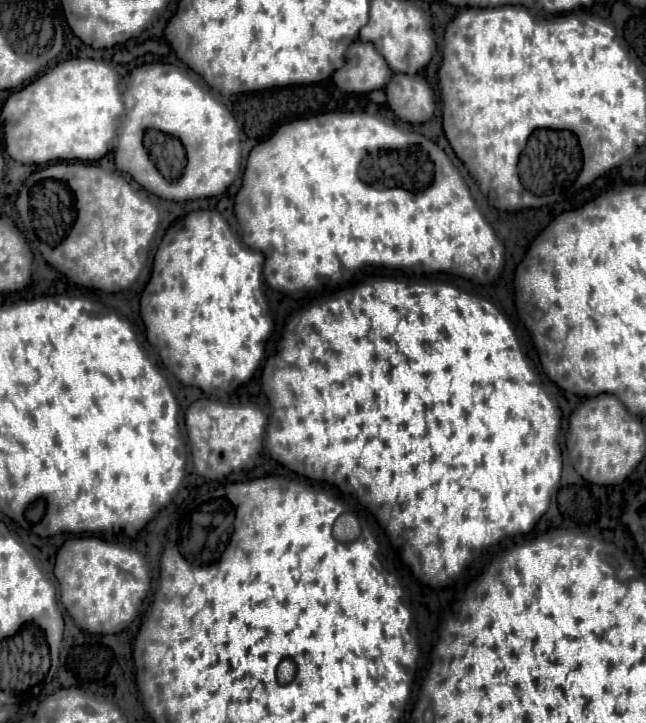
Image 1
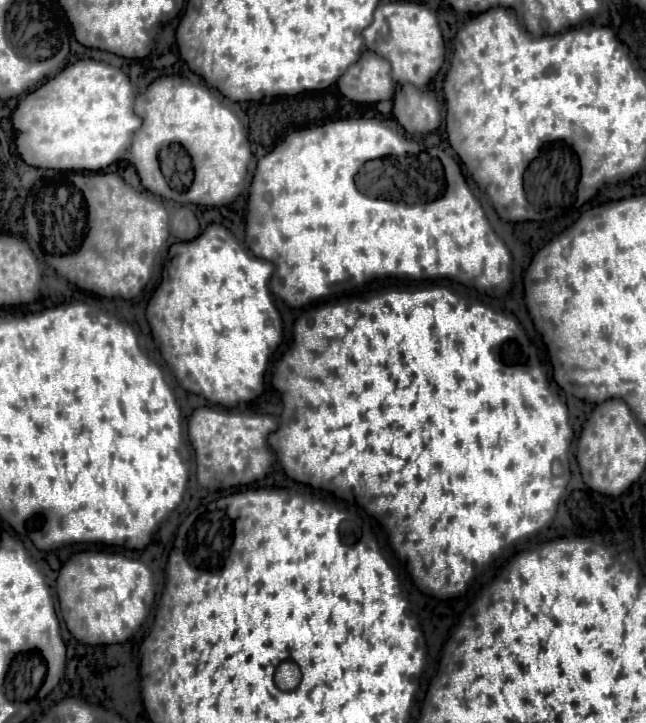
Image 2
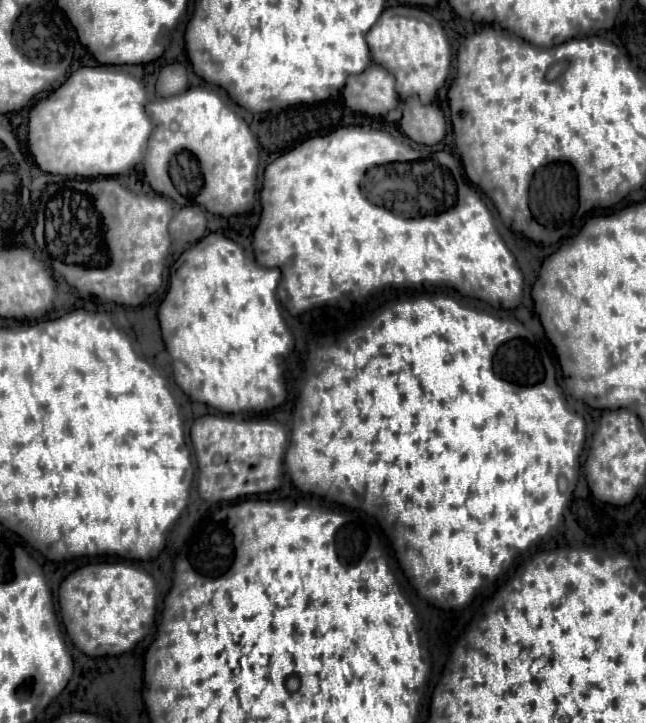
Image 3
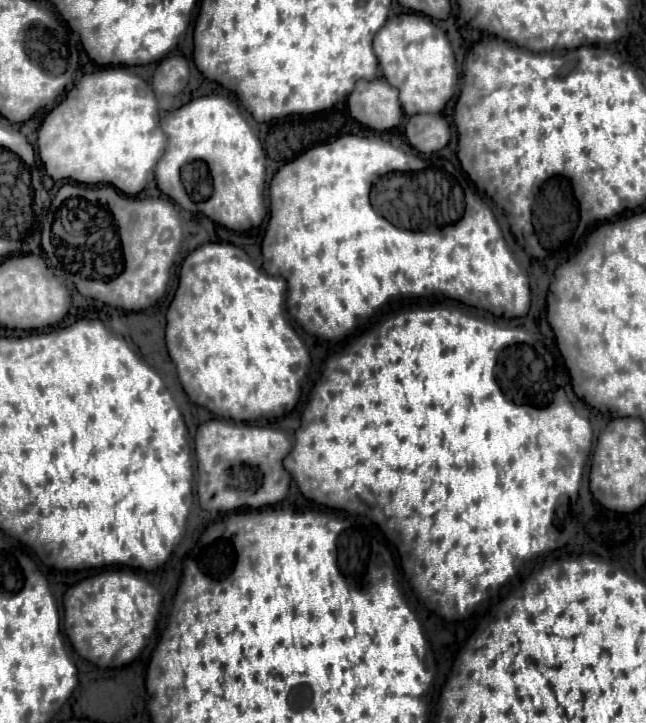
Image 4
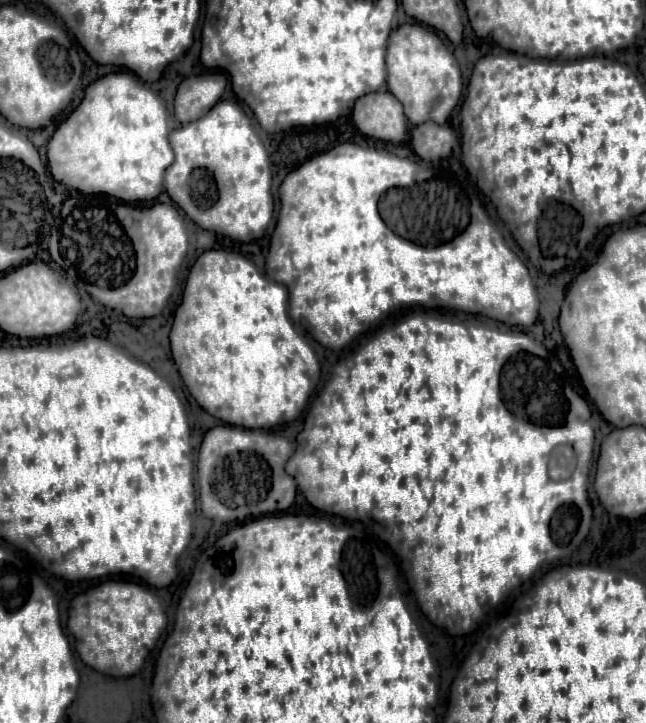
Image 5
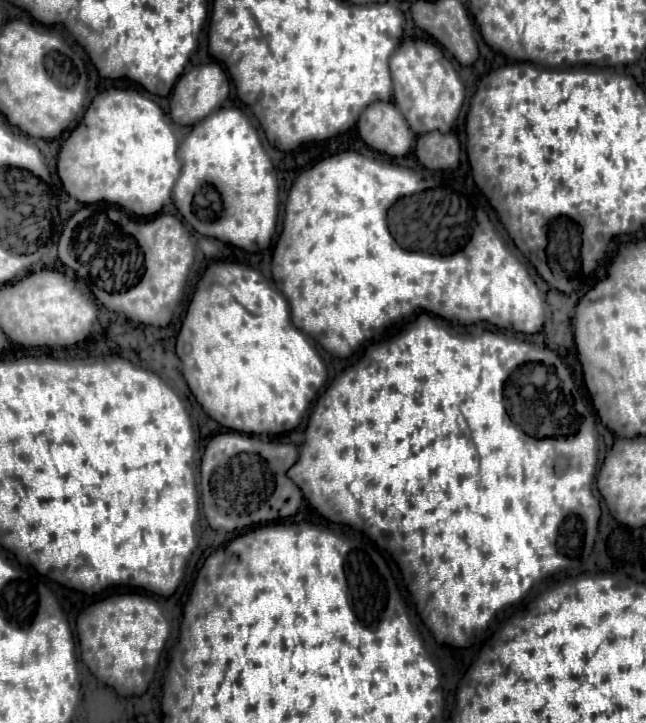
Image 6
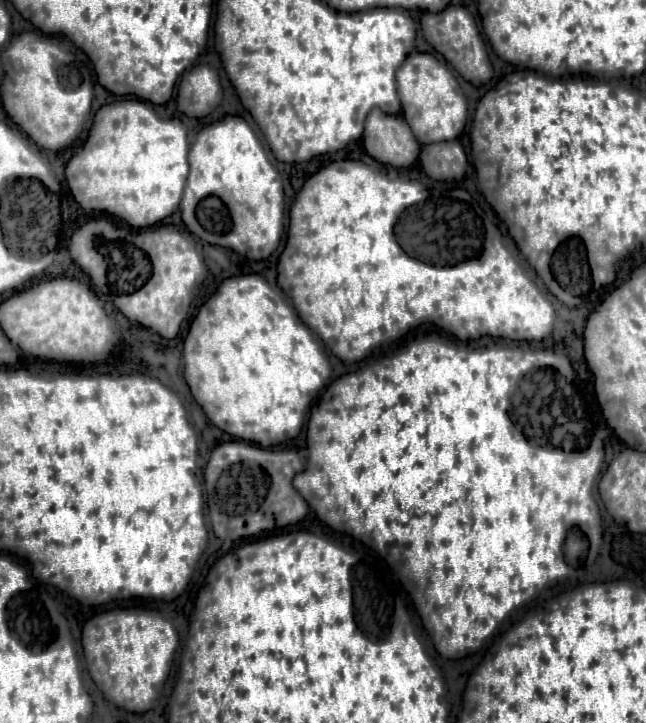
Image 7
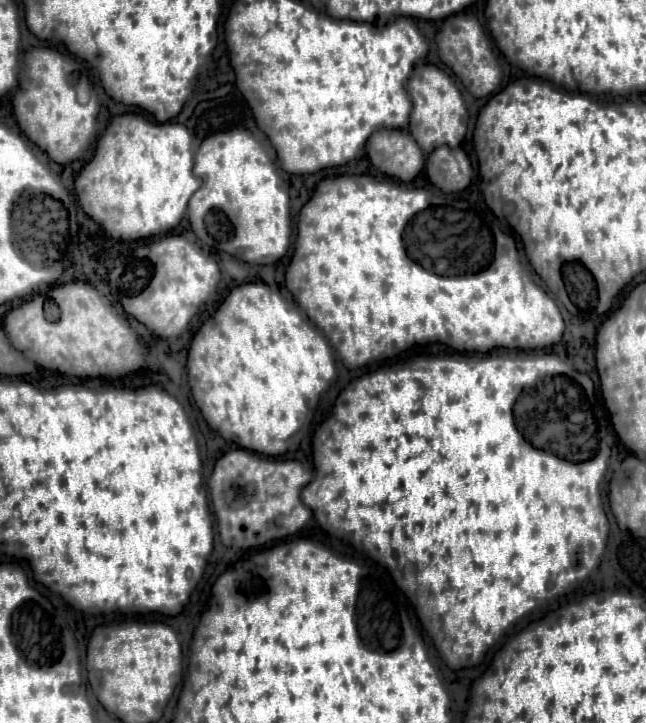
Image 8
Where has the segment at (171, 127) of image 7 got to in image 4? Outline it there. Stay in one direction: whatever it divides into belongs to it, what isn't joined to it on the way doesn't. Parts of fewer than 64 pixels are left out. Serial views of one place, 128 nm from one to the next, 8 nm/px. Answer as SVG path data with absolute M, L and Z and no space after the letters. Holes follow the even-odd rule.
M106 68L106 70L100 70L100 72L84 74L74 84L74 88L66 94L66 98L44 116L44 120L42 120L40 128L38 128L38 154L40 154L40 160L42 160L48 176L52 176L54 180L70 178L70 180L76 180L76 182L82 182L82 184L112 184L114 188L118 188L124 194L138 194L140 190L146 188L146 184L152 180L156 160L160 158L160 152L164 152L164 144L166 144L166 136L164 136L164 132L160 128L160 110L158 110L156 96L154 96L150 84L144 82L136 74L128 74L124 68Z

